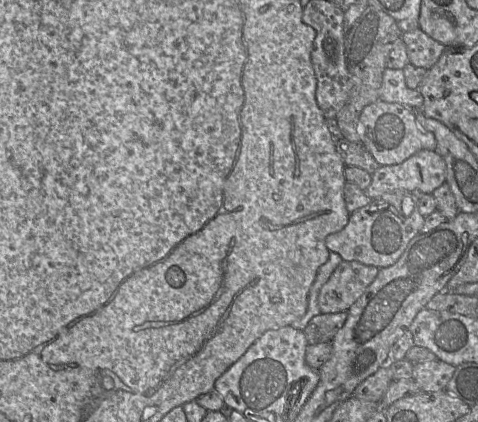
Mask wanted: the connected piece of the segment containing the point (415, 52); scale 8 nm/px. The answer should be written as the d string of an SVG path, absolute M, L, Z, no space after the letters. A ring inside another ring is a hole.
M420 28L403 32L401 39L407 47L409 63L425 69L431 68L447 49Z

